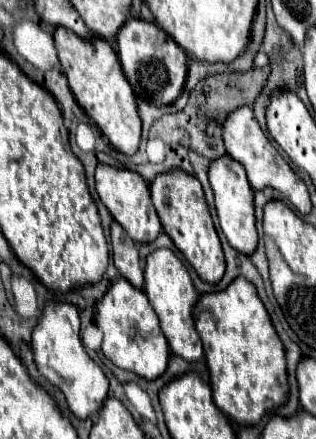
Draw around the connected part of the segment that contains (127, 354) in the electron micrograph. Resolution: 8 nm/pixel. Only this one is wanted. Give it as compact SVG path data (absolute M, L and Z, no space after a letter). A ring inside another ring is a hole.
M118 277L106 295L96 303L96 315L94 315L96 327L102 331L102 351L104 355L120 369L132 371L144 379L156 379L160 377L168 367L170 349L166 343L166 337L160 329L160 319L156 311L150 307L146 293L142 289L132 287L126 283L124 277Z

